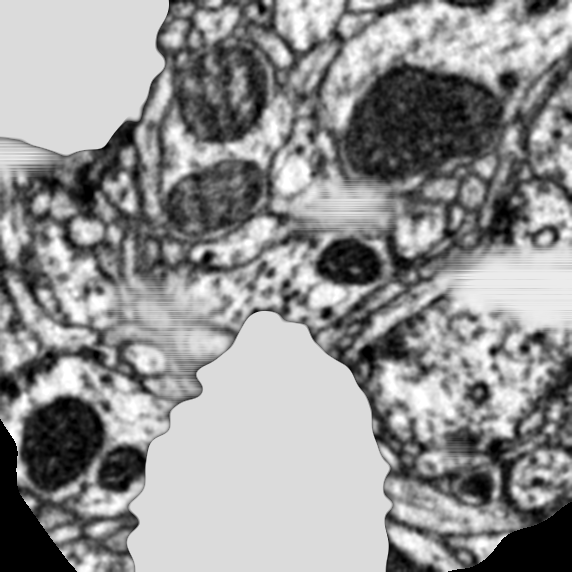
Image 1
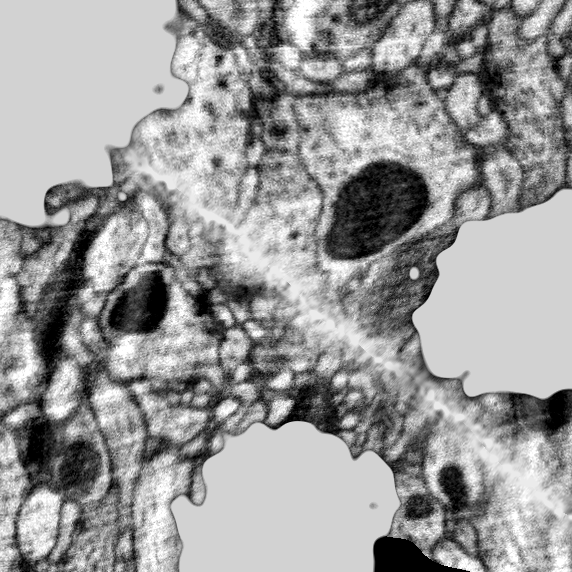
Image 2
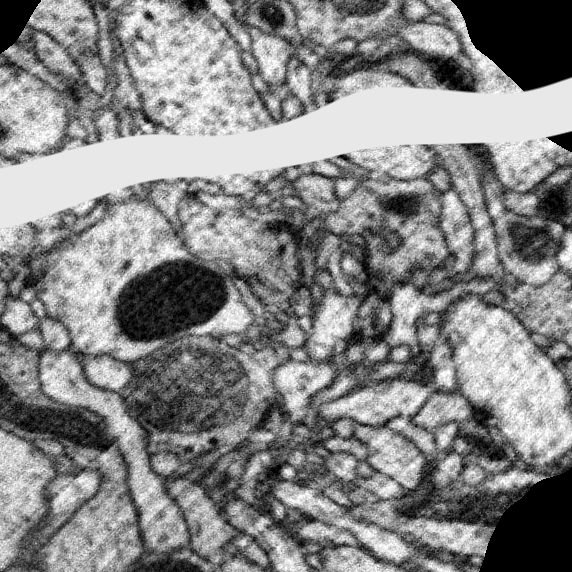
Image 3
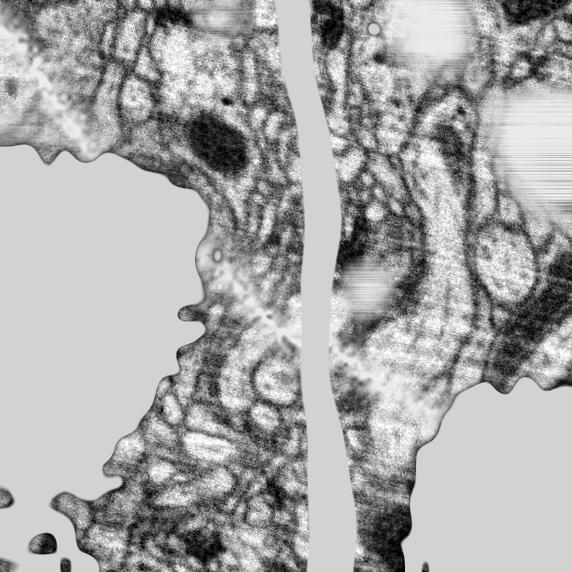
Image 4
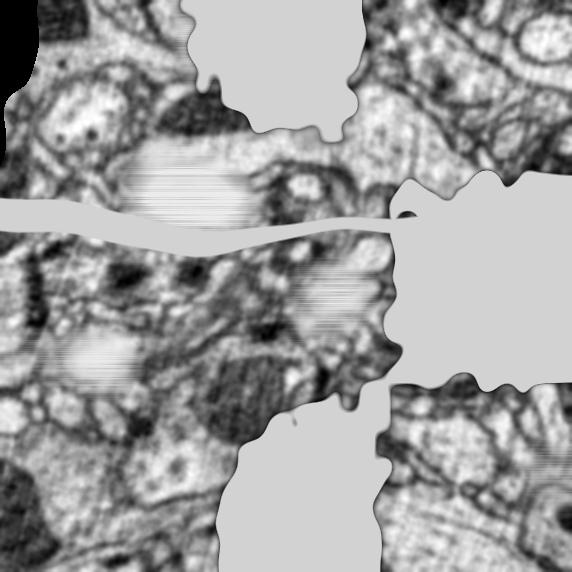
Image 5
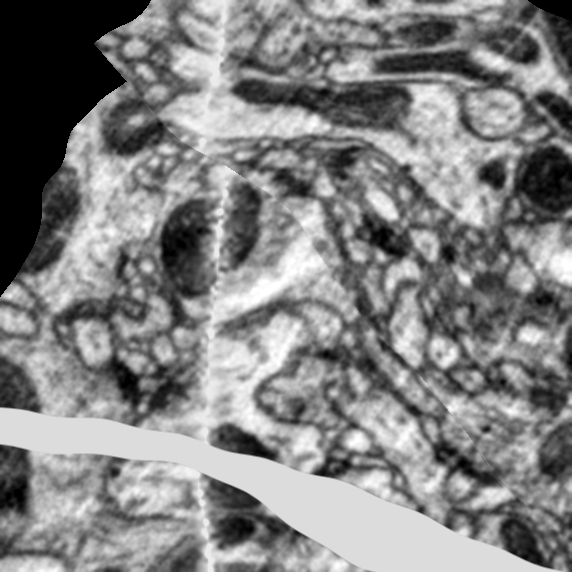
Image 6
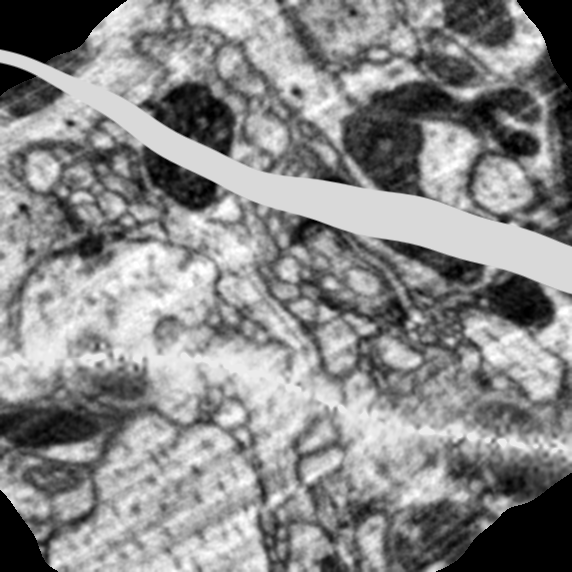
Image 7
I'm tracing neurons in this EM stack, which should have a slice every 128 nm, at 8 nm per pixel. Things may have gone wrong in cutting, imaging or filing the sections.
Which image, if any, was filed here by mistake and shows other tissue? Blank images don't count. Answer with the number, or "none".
1

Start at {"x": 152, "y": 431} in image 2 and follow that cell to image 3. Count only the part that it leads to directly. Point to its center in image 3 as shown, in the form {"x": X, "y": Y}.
{"x": 440, "y": 357}

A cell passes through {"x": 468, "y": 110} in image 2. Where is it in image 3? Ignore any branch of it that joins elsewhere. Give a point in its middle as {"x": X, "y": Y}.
{"x": 18, "y": 317}

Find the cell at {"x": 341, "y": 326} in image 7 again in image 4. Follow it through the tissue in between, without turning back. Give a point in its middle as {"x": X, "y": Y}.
{"x": 233, "y": 378}

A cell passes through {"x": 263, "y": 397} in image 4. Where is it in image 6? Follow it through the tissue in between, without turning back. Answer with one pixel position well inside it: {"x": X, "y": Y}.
{"x": 443, "y": 351}

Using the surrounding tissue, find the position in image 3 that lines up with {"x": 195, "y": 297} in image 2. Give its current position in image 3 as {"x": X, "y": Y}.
{"x": 357, "y": 240}

